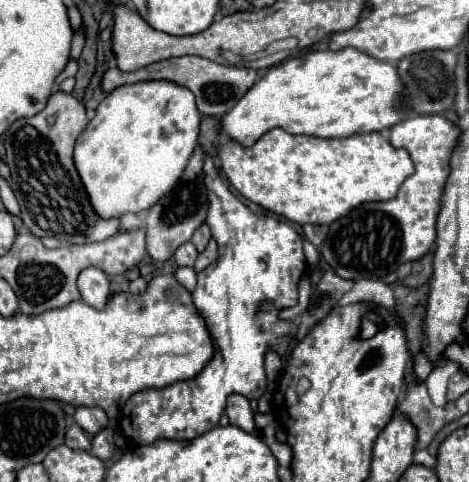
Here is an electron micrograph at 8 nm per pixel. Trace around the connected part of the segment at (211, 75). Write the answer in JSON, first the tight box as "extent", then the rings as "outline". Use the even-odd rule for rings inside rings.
{"extent":[100,56,256,116],"outline":[[[180,56],[180,58],[168,58],[154,64],[148,64],[136,72],[122,72],[118,66],[112,66],[104,72],[100,88],[104,92],[112,92],[118,86],[144,82],[144,80],[168,80],[174,84],[180,84],[188,88],[196,96],[196,106],[200,114],[204,116],[224,116],[244,94],[246,90],[256,82],[256,72],[252,68],[238,68],[238,66],[224,66],[200,56]]]}

